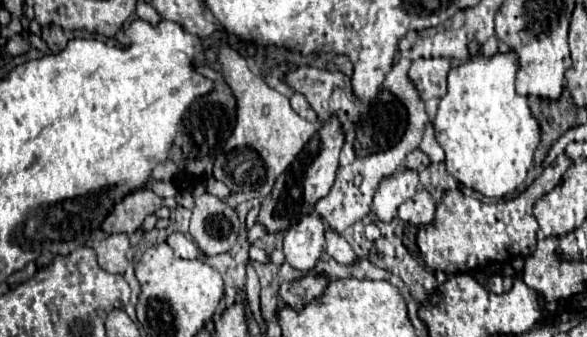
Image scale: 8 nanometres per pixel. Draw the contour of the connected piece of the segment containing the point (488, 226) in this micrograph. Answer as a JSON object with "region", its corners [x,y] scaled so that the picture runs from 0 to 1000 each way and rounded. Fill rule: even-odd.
{"region":[[[951,460],[940,490],[927,501],[920,525],[910,531],[910,555],[903,549],[893,573],[862,596],[821,602],[811,585],[794,585],[784,567],[756,567],[753,602],[743,608],[739,656],[712,674],[709,727],[722,780],[736,804],[756,810],[797,810],[814,792],[845,786],[859,774],[872,774],[879,763],[903,763],[913,745],[913,685],[917,662],[906,638],[910,602],[937,573],[957,531],[961,507],[971,496],[971,472],[964,460]]]}

